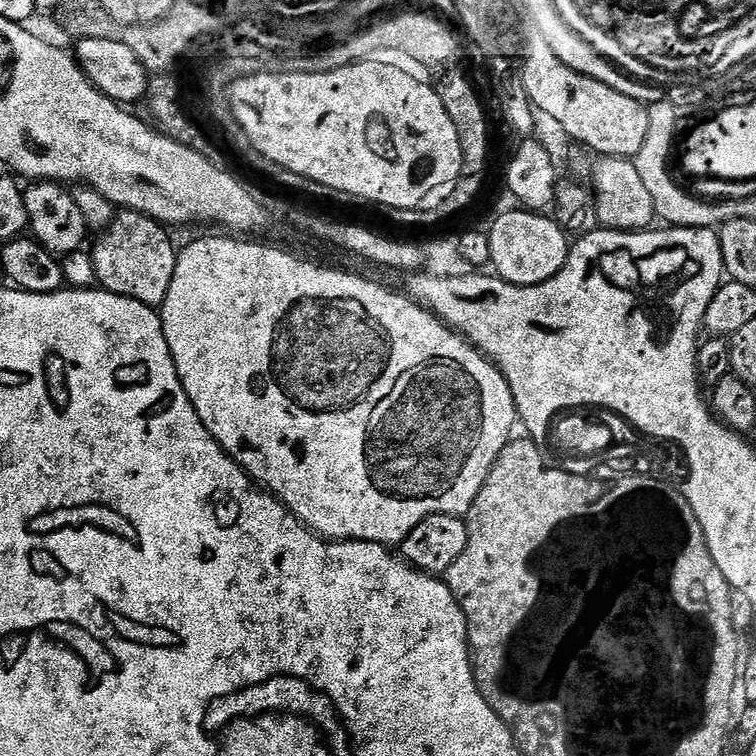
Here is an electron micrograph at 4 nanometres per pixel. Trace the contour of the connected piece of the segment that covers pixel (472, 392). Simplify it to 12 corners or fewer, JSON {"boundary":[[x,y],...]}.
{"boundary":[[224,234],[158,311],[334,541],[467,517],[517,427],[407,295]]}

